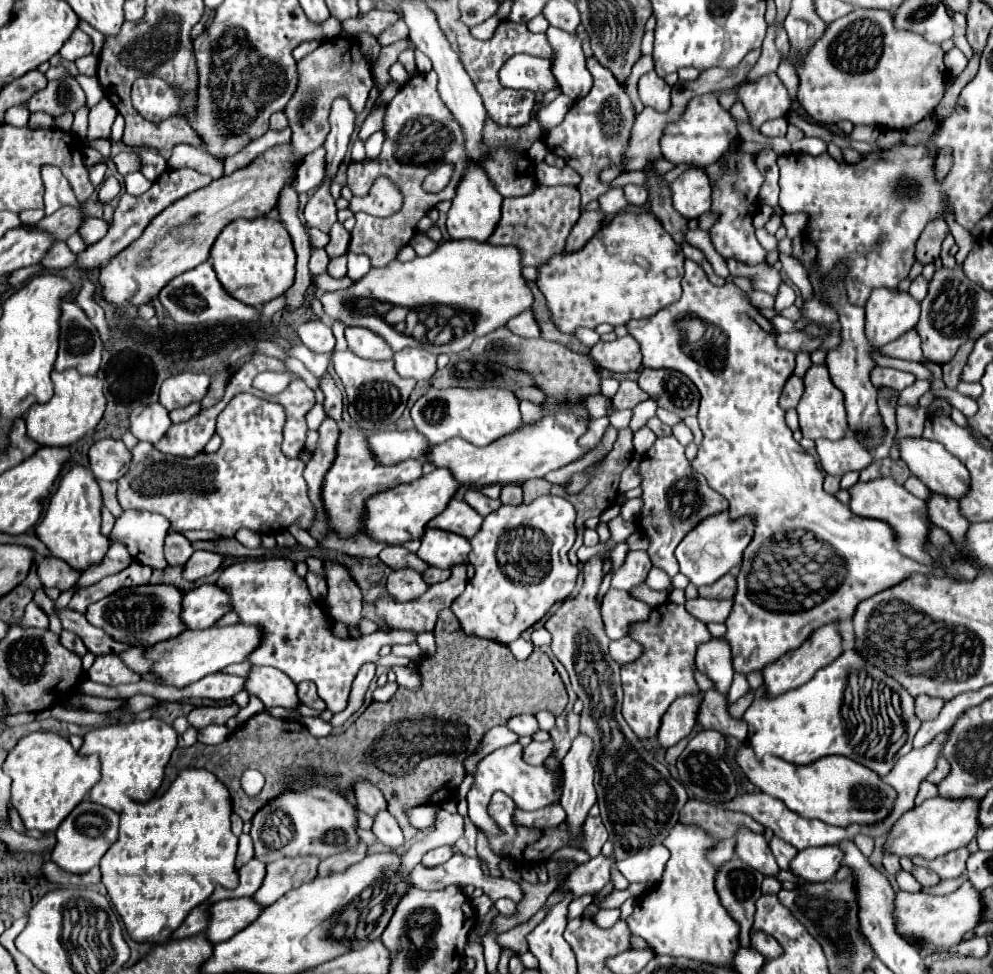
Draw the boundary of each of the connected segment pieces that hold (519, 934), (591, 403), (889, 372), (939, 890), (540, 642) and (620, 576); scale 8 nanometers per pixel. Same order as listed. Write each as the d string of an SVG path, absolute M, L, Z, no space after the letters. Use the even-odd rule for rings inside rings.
M556 891L550 895L550 899L548 899L548 903L544 905L544 909L540 909L530 921L526 921L526 923L522 923L522 925L518 925L518 927L514 927L514 929L510 929L510 931L506 931L506 933L502 933L500 937L498 937L498 941L500 941L500 945L502 947L510 947L510 949L514 949L516 953L524 953L524 951L528 951L528 945L526 945L526 935L544 919L544 913L548 911L548 905L552 905L552 901L556 901Z
M596 395L596 397L588 397L588 401L584 401L588 407L590 407L590 413L592 413L592 419L596 417L602 417L602 415L608 415L610 409L612 409L612 401L604 395Z
M874 367L872 373L870 373L870 379L876 387L884 385L884 387L890 387L890 389L896 389L896 391L902 391L916 381L916 377L912 373L890 369L890 367Z
M964 872L955 880L941 880L938 885L930 888L922 887L921 892L932 895L945 895L958 889L966 880L968 880L967 872Z
M541 627L533 631L531 634L531 641L536 647L550 645L551 635L544 627Z
M630 551L626 555L624 565L618 571L614 571L612 587L628 591L630 587L634 587L646 579L650 567L652 567L652 563L650 563L650 557L646 551Z

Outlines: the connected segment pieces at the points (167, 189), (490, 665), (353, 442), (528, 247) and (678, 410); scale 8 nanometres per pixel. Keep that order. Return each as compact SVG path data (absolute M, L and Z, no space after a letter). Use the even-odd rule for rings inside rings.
M166 169L144 195L134 197L134 195L124 193L120 197L120 203L118 203L116 211L114 211L114 217L112 217L114 221L112 221L106 237L100 239L100 241L96 241L94 245L86 247L82 253L78 253L76 255L76 265L80 269L96 269L100 265L106 265L110 261L110 257L114 257L116 253L120 253L124 247L128 247L134 239L138 239L142 235L142 231L146 229L146 225L152 221L152 217L156 217L162 209L166 209L174 201L186 197L188 193L192 193L192 191L210 184L211 180L210 176L203 176L203 174L192 171L192 169Z
M452 609L440 611L434 637L438 651L432 657L424 657L420 663L420 691L400 687L390 701L370 703L344 733L322 739L312 737L300 721L258 713L248 719L244 727L232 731L220 745L196 743L186 749L176 749L166 767L162 789L166 789L182 769L208 769L228 787L234 813L244 821L252 821L256 811L286 791L318 785L346 793L354 789L358 781L370 781L382 791L388 801L388 811L400 823L404 837L408 841L414 839L418 829L410 825L406 813L418 805L444 803L456 793L466 777L464 759L478 749L484 733L496 725L506 725L508 719L518 713L536 715L548 709L560 715L568 703L566 687L558 671L540 649L526 661L516 661L506 645L468 637ZM246 769L256 769L266 777L264 789L254 797L246 795L240 785L242 771Z
M348 429L342 431L340 441L338 441L338 453L332 469L328 471L328 477L324 479L322 487L322 501L324 507L330 515L330 527L338 535L358 535L360 533L360 515L364 511L364 501L378 491L392 489L400 483L412 483L422 477L422 461L418 459L406 459L398 465L382 467L374 463L374 457L368 449L366 435L358 429Z
M558 185L558 187L544 187L534 189L534 193L526 197L512 197L504 199L502 203L502 219L494 229L488 243L494 245L520 245L524 251L524 265L540 267L548 263L550 257L562 253L566 237L572 225L580 217L580 193L576 187Z
M644 369L638 385L658 403L658 407L676 413L680 419L698 413L698 387L674 369Z

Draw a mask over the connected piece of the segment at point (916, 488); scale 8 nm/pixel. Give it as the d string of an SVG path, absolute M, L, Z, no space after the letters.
M912 475L912 477L904 483L904 487L906 487L908 491L912 491L912 493L914 493L916 497L920 497L920 499L926 499L926 497L928 497L928 491L930 491L916 475Z

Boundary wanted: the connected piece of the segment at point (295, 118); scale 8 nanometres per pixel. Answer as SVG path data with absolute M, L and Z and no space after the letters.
M340 37L322 43L316 51L298 61L298 75L300 83L292 101L288 101L286 105L286 115L292 127L292 141L290 141L292 149L300 155L308 155L316 147L320 147L328 135L328 113L334 97L346 95L350 99L352 109L360 113L374 83L358 43L354 39L340 39Z

